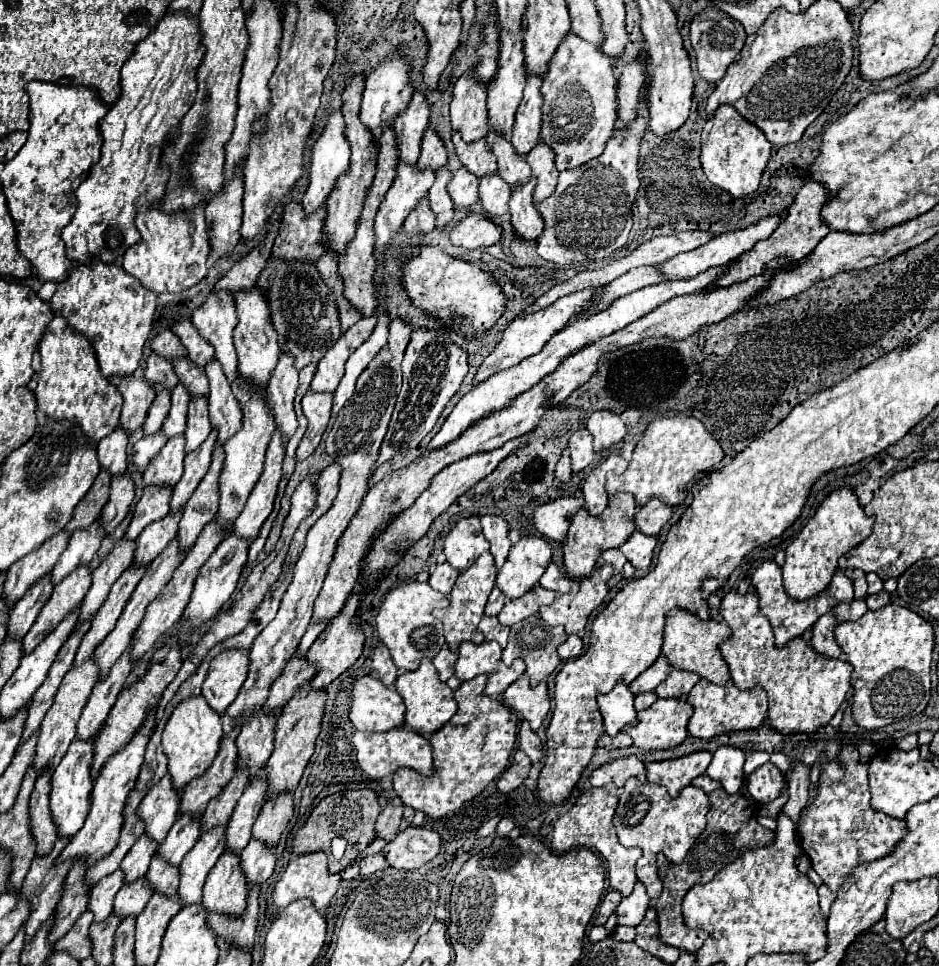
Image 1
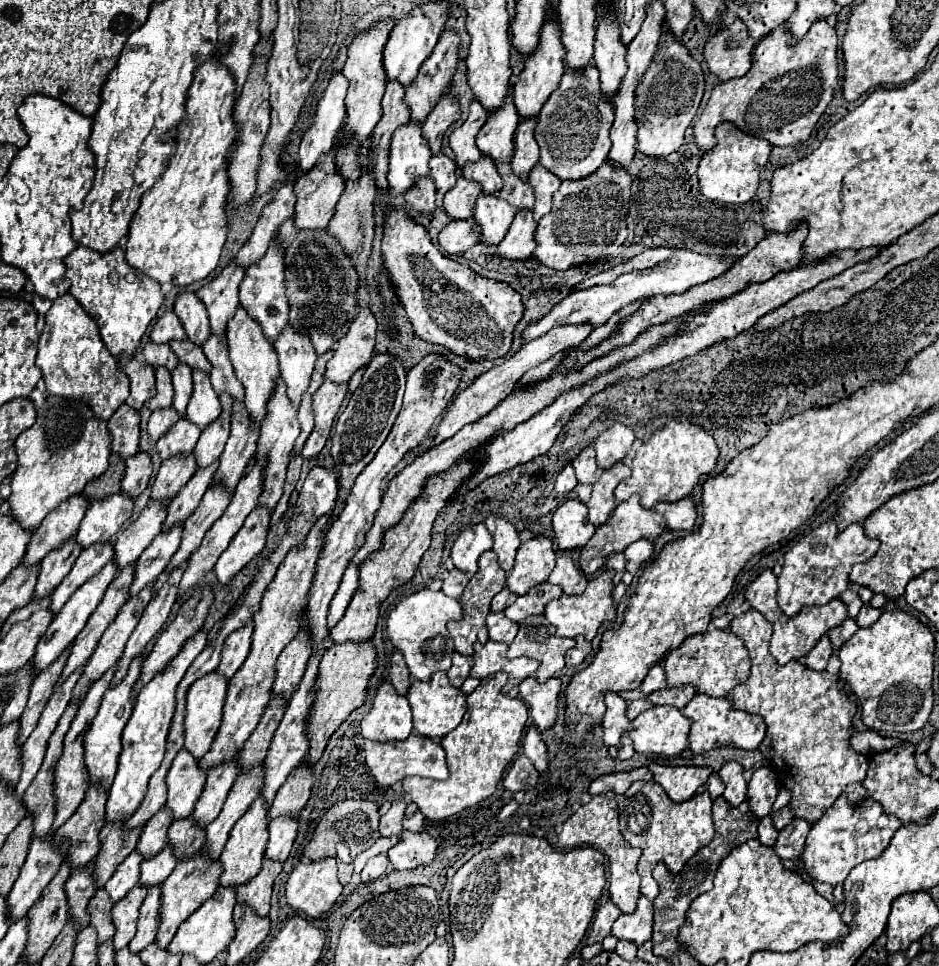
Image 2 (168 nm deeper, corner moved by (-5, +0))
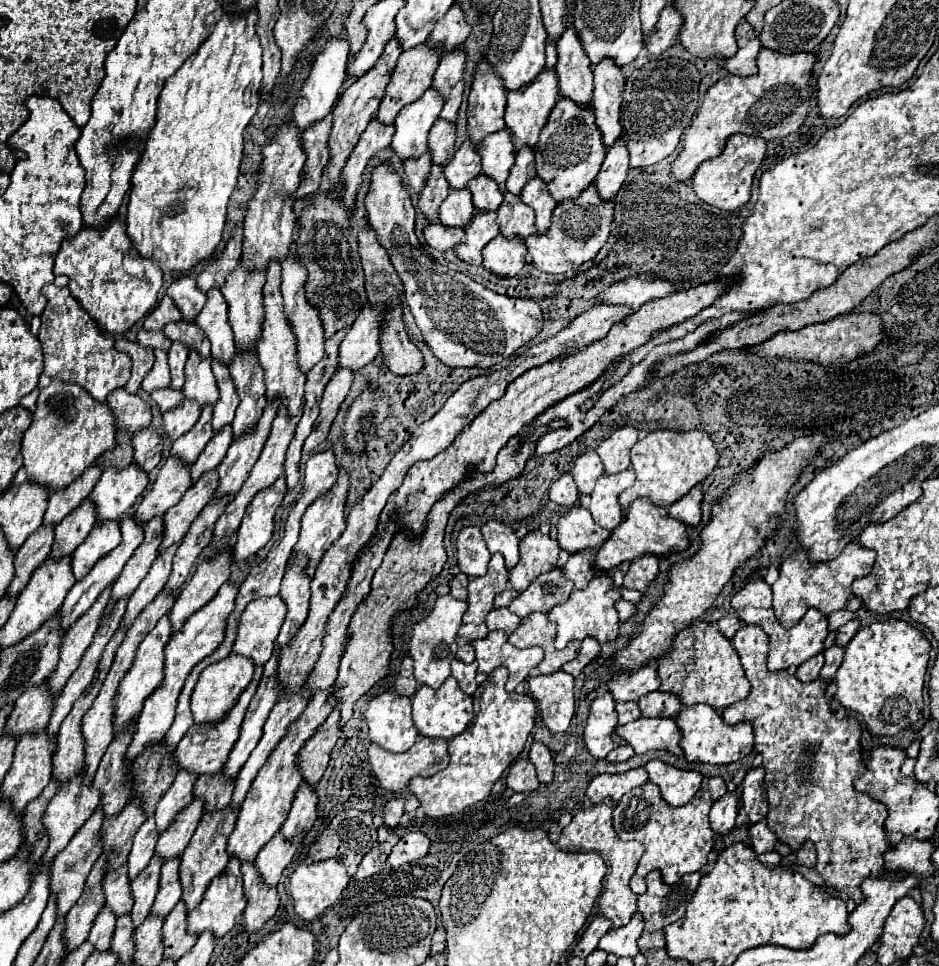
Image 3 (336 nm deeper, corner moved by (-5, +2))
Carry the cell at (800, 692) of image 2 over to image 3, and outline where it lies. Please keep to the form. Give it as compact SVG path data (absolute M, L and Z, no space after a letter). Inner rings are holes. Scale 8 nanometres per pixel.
M744 625L732 639L732 645L740 655L746 677L752 683L752 691L744 701L734 703L726 711L722 711L722 719L728 725L746 721L754 729L754 751L762 755L762 767L766 771L764 785L770 801L770 811L766 817L768 827L792 851L798 851L806 841L814 843L817 853L814 870L826 881L830 881L836 889L846 889L846 887L860 889L862 881L868 877L886 877L888 881L906 877L906 873L890 873L884 869L884 855L886 851L892 849L892 843L884 831L884 821L888 817L886 807L870 799L868 795L854 791L854 777L866 771L860 753L858 721L852 717L844 717L844 719L834 717L834 711L828 707L828 699L826 699L828 685L824 681L818 679L812 683L802 683L788 671L770 673L766 669L768 641L762 629Z

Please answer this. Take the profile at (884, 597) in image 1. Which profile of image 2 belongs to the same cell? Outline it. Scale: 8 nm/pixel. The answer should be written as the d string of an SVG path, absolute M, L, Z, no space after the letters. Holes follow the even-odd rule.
M862 605L862 609L860 609L860 613L858 613L858 621L860 621L860 627L870 627L872 623L876 623L876 619L880 617L880 613L882 613L882 609L876 609L876 607L872 607L872 605Z

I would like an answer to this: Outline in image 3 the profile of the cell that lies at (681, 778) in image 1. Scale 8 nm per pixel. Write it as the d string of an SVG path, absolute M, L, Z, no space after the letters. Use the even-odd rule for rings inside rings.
M652 759L644 765L648 779L660 787L660 795L668 801L672 807L680 807L688 803L696 791L700 789L702 775L696 771L684 771L676 769L672 765L666 765L660 759Z

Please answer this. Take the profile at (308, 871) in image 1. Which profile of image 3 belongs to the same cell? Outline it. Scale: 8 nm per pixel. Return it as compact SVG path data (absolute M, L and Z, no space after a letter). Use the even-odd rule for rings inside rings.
M334 859L310 865L300 863L290 879L294 911L304 921L316 919L342 895L348 881L346 867Z

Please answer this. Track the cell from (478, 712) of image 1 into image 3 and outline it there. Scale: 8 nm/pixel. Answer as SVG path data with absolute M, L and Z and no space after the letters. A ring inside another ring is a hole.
M500 666L474 693L474 721L466 731L450 739L450 765L432 777L414 777L410 791L418 797L428 817L446 817L464 811L468 805L486 801L492 785L518 759L534 727L538 707L530 695L506 693L508 670Z

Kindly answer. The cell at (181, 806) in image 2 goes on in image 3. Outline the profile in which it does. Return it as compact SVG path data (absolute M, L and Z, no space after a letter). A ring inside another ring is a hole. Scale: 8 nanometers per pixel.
M258 665L256 671L254 671L252 683L240 693L240 697L236 699L234 707L224 715L222 721L218 721L218 723L204 723L204 725L196 725L196 723L194 723L194 725L188 729L186 737L178 743L178 747L176 747L176 751L174 751L180 769L190 769L190 771L194 771L196 775L204 775L204 773L218 773L218 769L224 767L226 757L230 755L234 743L236 743L238 737L240 737L240 725L242 725L244 713L246 713L246 709L248 709L248 703L250 703L250 699L252 699L254 693L256 693L256 687L258 687L258 683L260 683L262 671L264 671L264 667Z

